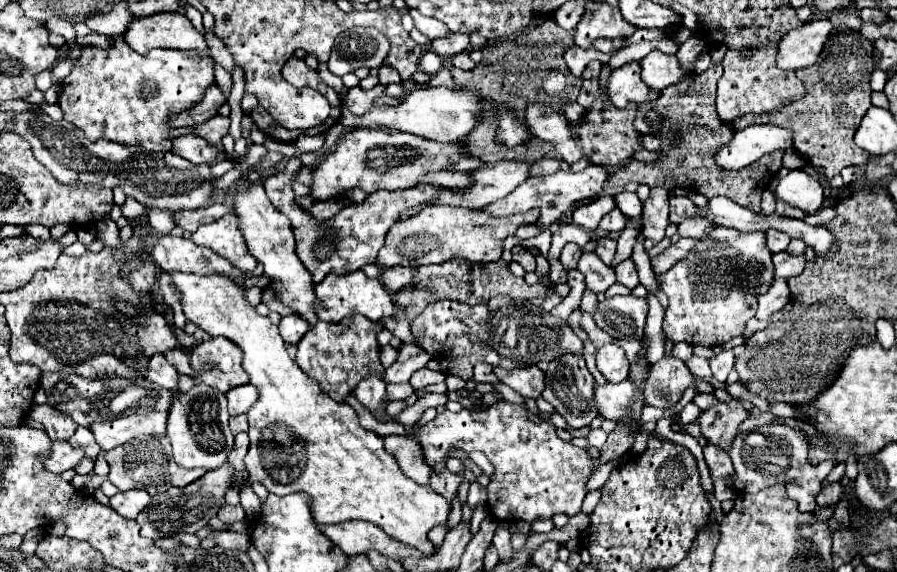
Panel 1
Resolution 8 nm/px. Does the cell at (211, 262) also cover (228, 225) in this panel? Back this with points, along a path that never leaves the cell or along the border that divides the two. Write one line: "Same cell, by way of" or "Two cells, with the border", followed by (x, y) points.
Two cells, with the border (190, 238), (195, 244), (206, 246), (219, 254), (219, 256), (226, 258), (236, 269), (245, 273)

